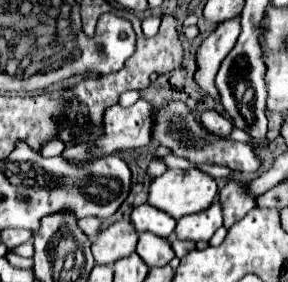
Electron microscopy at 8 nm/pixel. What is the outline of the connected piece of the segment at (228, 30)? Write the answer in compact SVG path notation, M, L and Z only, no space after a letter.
M240 16L226 20L218 24L218 28L202 42L198 48L198 72L196 82L218 100L218 92L214 88L214 76L218 72L220 62L226 58L226 54L236 44L236 38L240 36Z

